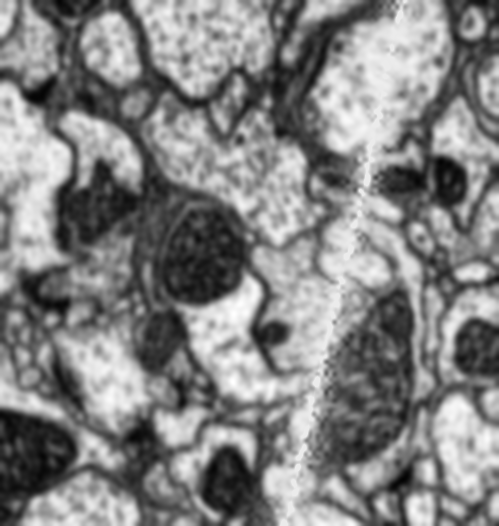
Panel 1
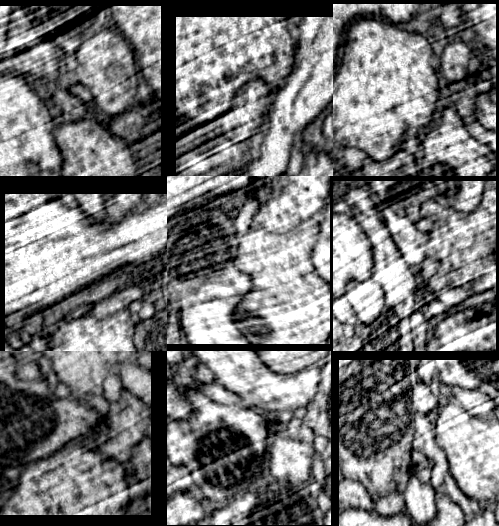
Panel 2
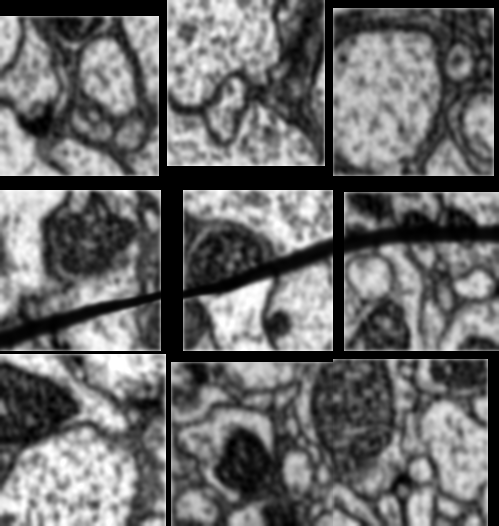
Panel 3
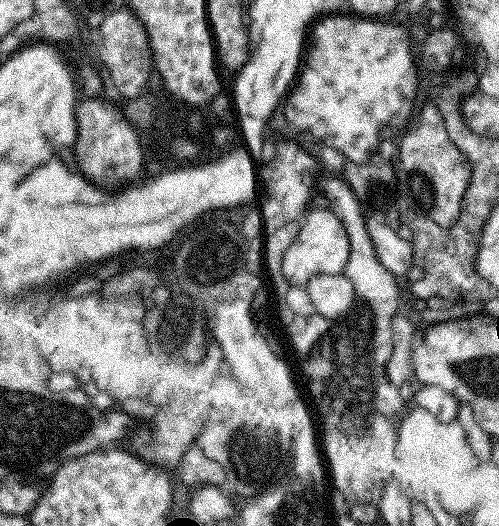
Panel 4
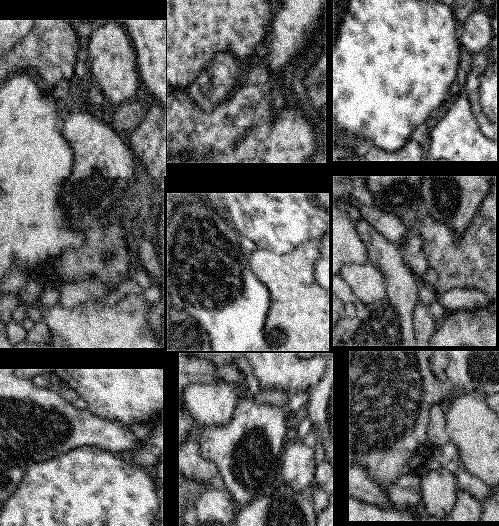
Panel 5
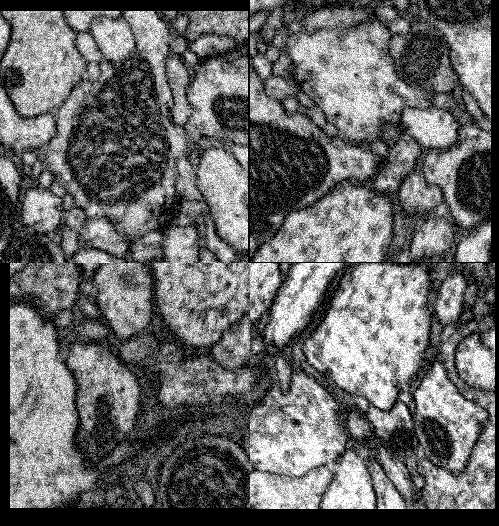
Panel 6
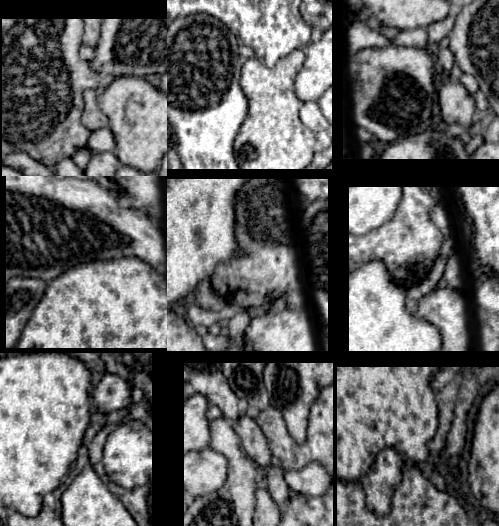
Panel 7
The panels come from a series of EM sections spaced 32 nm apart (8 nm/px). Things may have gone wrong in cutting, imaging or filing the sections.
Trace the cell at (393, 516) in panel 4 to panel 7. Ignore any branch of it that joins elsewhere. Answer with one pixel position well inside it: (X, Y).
(100, 174)

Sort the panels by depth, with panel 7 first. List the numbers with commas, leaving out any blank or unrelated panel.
7, 3, 1, 5, 6, 2, 4

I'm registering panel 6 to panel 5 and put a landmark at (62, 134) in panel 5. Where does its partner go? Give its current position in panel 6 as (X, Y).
(64, 366)

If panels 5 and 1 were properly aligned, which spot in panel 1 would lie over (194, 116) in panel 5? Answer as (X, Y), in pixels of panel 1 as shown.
(212, 137)

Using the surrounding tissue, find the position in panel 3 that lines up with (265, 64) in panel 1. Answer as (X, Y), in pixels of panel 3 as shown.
(267, 63)

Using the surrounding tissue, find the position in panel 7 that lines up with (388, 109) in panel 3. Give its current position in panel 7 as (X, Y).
(28, 443)

